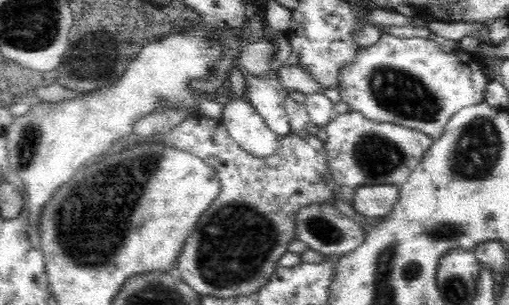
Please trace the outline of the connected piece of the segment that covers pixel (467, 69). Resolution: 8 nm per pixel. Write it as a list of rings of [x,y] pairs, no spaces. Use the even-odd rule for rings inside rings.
[[[386,29],[377,31],[377,43],[372,47],[362,47],[350,65],[340,71],[341,101],[348,103],[350,111],[362,113],[364,117],[379,123],[400,125],[421,131],[432,139],[439,138],[448,121],[464,107],[482,104],[486,87],[491,77],[483,69],[483,61],[478,53],[470,54],[457,49],[444,53],[434,41],[422,37],[396,37]]]

